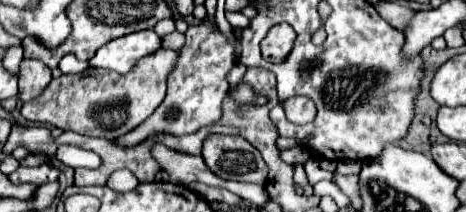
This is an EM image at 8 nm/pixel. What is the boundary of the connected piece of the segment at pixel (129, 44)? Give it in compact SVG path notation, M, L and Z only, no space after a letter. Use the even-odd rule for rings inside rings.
M142 30L138 34L126 34L122 38L114 38L106 42L90 60L94 68L108 68L120 74L126 74L134 68L134 64L160 48L160 38L154 30Z

